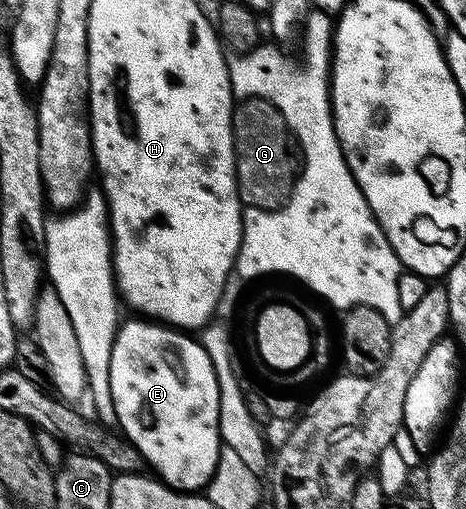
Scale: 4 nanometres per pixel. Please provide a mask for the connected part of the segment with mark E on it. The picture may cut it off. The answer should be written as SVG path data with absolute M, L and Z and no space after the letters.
M153 320L137 321L141 322L122 321L113 338L108 371L113 418L121 425L120 433L133 443L142 459L157 469L155 474L160 481L182 492L200 491L213 478L223 445L219 432L219 384L213 358L207 356L196 337L180 329Z

